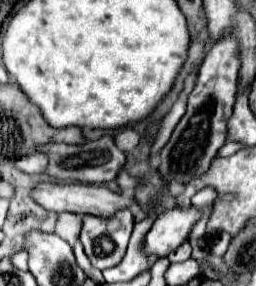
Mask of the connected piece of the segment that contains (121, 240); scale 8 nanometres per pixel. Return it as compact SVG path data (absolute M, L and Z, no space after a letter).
M121 210L111 218L83 216L79 240L91 264L97 270L107 270L123 260L131 232L133 214L129 210Z

